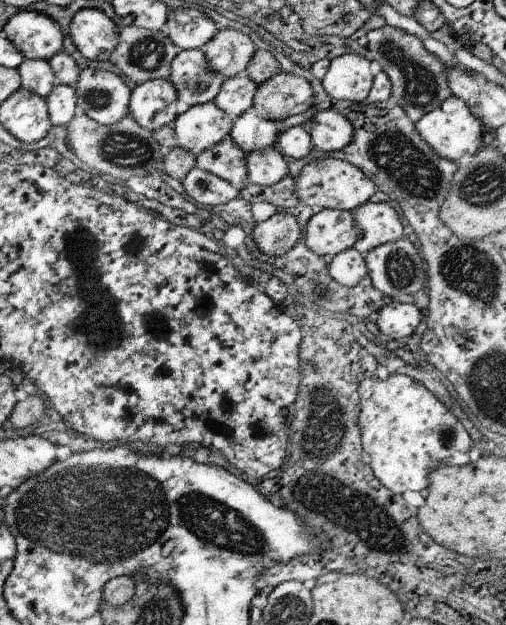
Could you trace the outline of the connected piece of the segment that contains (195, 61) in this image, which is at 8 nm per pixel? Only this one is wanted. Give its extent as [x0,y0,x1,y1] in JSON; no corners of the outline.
[168,48,225,107]

